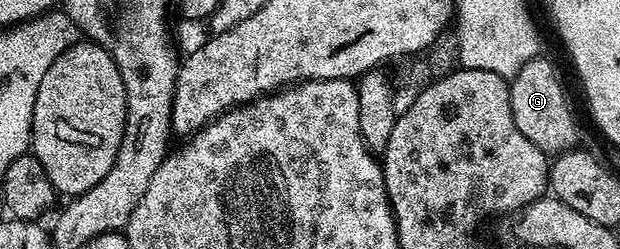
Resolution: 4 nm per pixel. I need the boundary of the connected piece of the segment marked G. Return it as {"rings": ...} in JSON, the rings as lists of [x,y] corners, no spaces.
{"rings":[[[539,56],[524,64],[520,72],[509,79],[510,103],[516,128],[536,144],[543,154],[557,156],[564,150],[575,149],[578,142],[578,126],[574,123],[574,114],[570,111],[570,102],[566,99],[566,90],[562,87],[562,78],[558,70],[545,56]]]}

